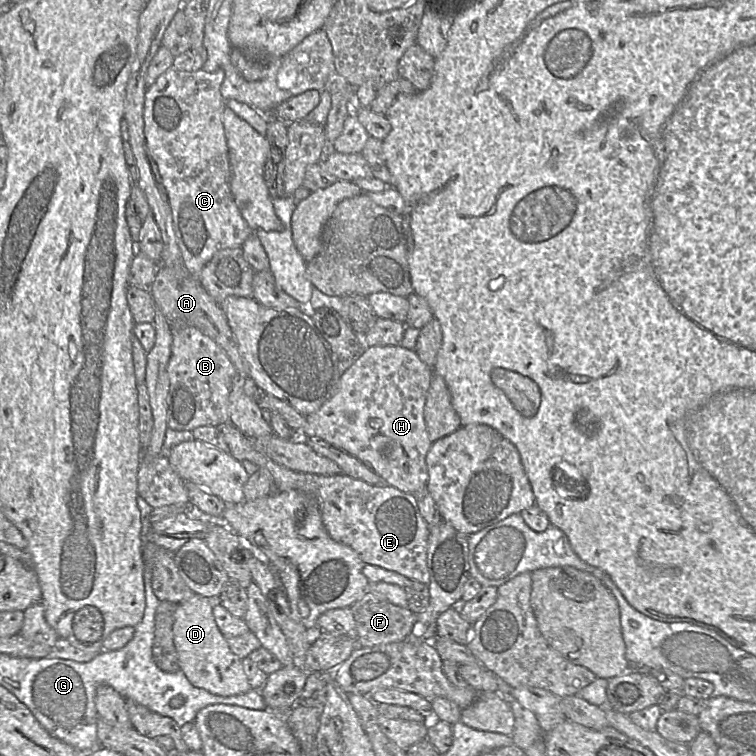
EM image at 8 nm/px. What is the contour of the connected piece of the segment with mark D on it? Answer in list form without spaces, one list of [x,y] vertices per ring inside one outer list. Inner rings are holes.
[[[196,593],[187,601],[178,603],[174,615],[173,640],[180,670],[192,685],[213,694],[244,694],[251,690],[251,686],[244,672],[242,660],[231,651],[227,638],[215,622],[214,601]]]

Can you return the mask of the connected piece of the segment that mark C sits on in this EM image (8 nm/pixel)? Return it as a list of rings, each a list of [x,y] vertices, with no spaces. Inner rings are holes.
[[[173,66],[148,87],[144,134],[157,164],[172,212],[176,241],[186,268],[199,282],[203,267],[216,252],[240,248],[254,230],[242,217],[230,190],[230,161],[222,122],[226,107],[220,86],[224,71],[188,72]]]

